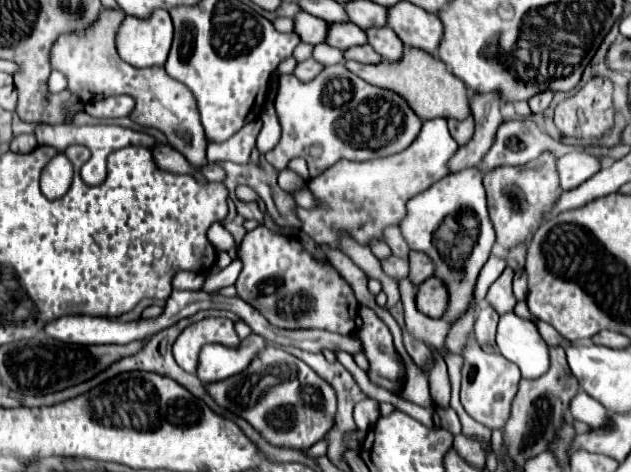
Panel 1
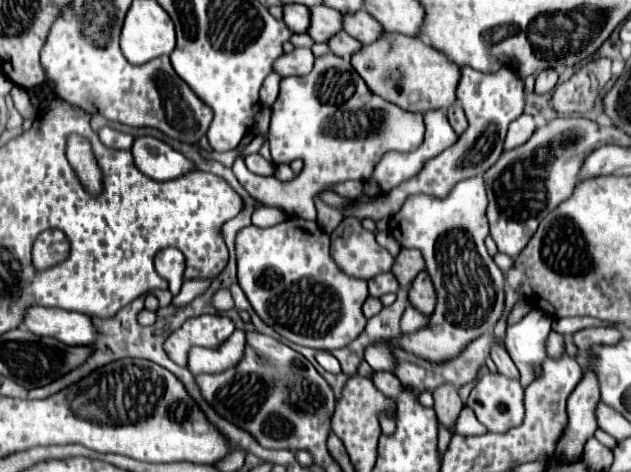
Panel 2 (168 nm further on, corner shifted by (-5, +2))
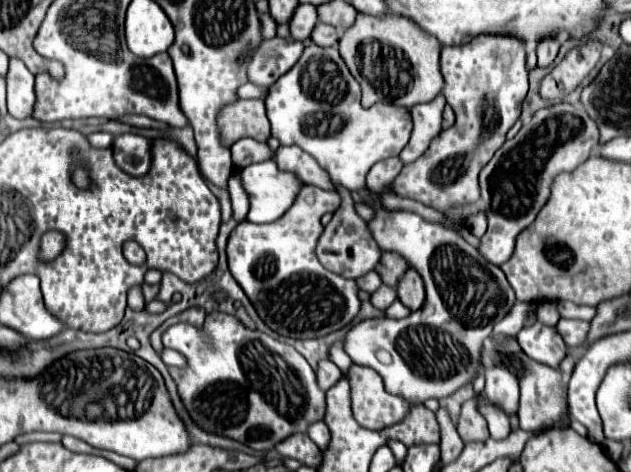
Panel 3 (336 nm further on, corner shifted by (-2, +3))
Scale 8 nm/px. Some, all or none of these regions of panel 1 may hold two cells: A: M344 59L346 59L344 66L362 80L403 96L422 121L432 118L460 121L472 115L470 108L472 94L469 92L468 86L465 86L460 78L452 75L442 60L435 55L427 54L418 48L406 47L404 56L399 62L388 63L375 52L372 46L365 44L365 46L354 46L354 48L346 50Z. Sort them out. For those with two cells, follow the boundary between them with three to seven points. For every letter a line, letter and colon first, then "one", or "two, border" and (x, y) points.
A: two, border (346, 60), (352, 58), (367, 64), (383, 62)

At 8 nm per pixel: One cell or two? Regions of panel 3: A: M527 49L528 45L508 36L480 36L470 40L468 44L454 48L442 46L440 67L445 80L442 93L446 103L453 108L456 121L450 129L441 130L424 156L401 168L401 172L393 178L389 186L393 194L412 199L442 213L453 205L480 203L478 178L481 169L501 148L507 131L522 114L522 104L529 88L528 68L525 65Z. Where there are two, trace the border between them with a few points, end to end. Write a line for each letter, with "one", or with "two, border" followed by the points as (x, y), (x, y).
A: one

